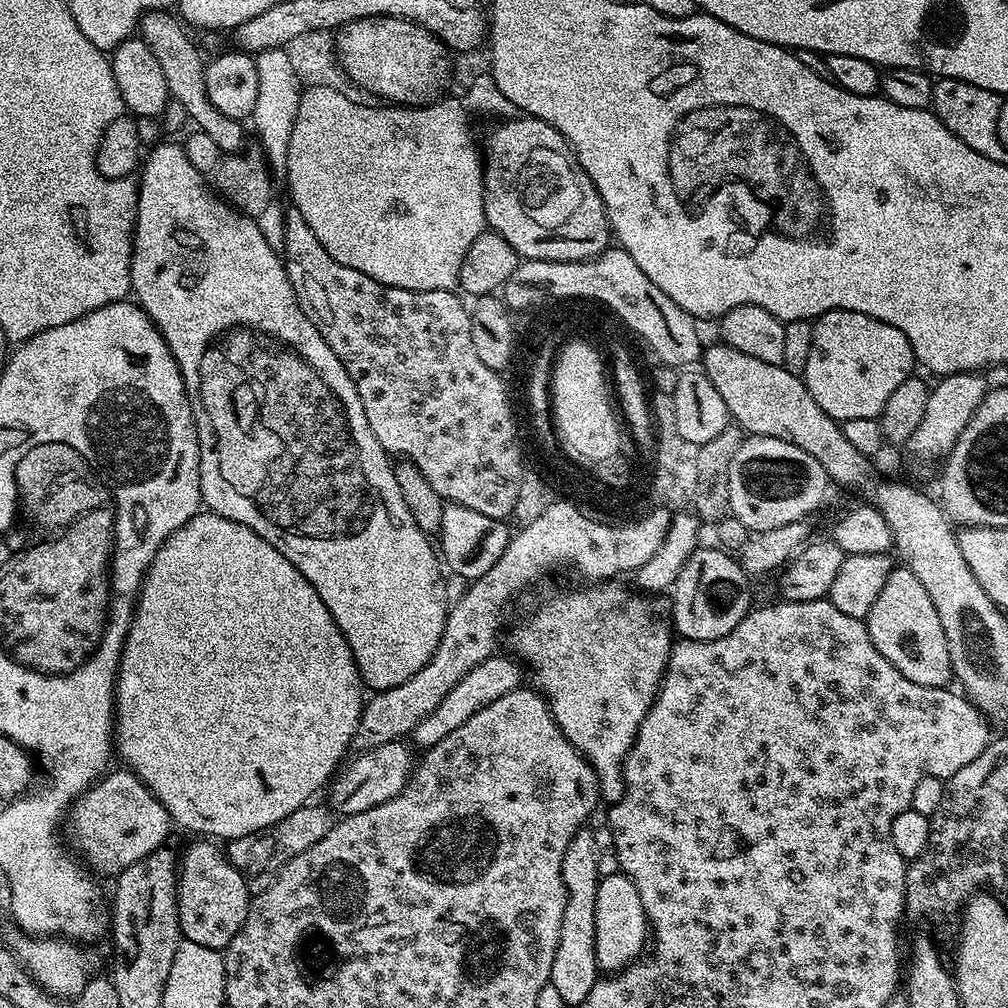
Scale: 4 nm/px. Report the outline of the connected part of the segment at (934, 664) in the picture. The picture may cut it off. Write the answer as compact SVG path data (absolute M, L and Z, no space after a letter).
M906 566L893 567L890 578L886 578L886 586L882 586L874 606L870 606L866 623L870 638L882 658L906 674L910 682L935 688L946 688L953 683L946 630L942 630L942 618L938 618L938 610L934 610L934 602L930 594L926 594L926 586L918 582L918 574Z

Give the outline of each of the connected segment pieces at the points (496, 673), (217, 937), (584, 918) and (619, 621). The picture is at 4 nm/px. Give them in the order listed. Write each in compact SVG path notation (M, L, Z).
M493 654L487 656L482 662L478 662L478 666L474 666L474 670L470 670L470 674L462 677L454 686L454 690L450 690L450 694L446 694L446 698L442 698L442 702L435 707L434 711L426 718L422 718L422 722L418 722L416 728L410 733L411 743L417 749L419 749L418 747L420 750L432 748L438 742L442 742L442 738L446 738L446 734L458 730L458 726L462 726L462 722L467 722L473 714L478 714L478 710L482 710L482 706L490 706L490 702L494 702L494 698L502 698L502 694L510 694L510 690L521 687L521 665L511 655L500 655Z
M196 838L192 845L178 856L178 879L176 882L176 901L178 902L178 922L180 923L181 937L190 942L198 942L198 946L206 946L207 948L214 948L223 950L228 947L228 943L234 938L234 934L238 934L238 930L242 930L242 926L246 922L246 914L248 913L248 906L250 903L250 893L246 882L242 878L242 874L238 874L235 866L228 861L225 849L219 843L213 842L208 838Z
M588 830L577 831L576 837L566 846L566 854L562 858L562 882L566 886L568 901L566 911L562 913L562 930L558 934L558 950L554 950L554 966L552 967L551 984L558 990L559 997L567 1006L578 1006L586 1002L586 994L594 990L598 979L596 966L596 895L602 871L596 861L596 840Z
M600 582L584 587L588 588L550 597L529 618L525 628L516 628L509 634L507 651L521 665L532 667L531 687L548 701L548 709L564 737L588 759L600 783L601 801L611 806L622 798L624 759L664 683L674 629L667 619L628 620L627 612L644 612L648 604L643 595L631 596L620 582Z

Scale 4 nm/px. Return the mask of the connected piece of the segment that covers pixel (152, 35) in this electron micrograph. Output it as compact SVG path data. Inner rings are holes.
M171 11L145 12L138 25L138 36L150 46L158 67L166 78L168 95L182 110L186 110L189 121L199 131L210 134L214 142L218 142L221 153L236 154L245 147L244 124L239 120L231 120L222 114L212 102L206 90L205 57L200 57L200 52L192 42L189 29Z

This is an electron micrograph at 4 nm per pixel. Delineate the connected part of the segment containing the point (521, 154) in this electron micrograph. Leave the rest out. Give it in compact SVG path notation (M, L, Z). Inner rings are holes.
M518 116L507 119L496 127L485 140L482 140L482 159L484 162L484 222L491 231L497 232L524 260L549 260L550 262L578 262L579 260L593 260L608 251L610 241L613 239L611 228L608 227L608 215L604 209L602 198L594 186L594 182L582 170L572 154L572 147L568 139L561 135L556 128L542 122L536 117Z

